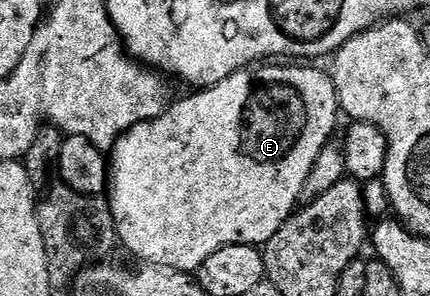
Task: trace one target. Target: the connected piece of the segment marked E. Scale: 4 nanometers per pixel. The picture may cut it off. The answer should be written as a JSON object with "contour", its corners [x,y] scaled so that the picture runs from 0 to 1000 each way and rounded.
{"contour":[[[614,216],[602,230],[579,230],[572,236],[556,236],[544,257],[535,257],[526,270],[516,270],[505,291],[486,291],[467,301],[463,311],[447,311],[440,331],[428,331],[402,341],[393,355],[391,368],[381,375],[377,392],[367,392],[358,405],[347,412],[333,412],[319,426],[305,426],[300,439],[286,453],[277,473],[272,473],[267,493],[256,510],[256,693],[260,699],[260,726],[270,747],[270,784],[277,814],[284,831],[291,831],[312,868],[326,872],[328,889],[351,892],[358,899],[391,899],[405,919],[453,919],[463,912],[465,895],[479,878],[479,865],[498,865],[498,851],[507,851],[507,838],[526,838],[535,824],[572,824],[574,831],[591,831],[598,838],[612,834],[619,818],[628,811],[633,797],[651,770],[672,733],[677,733],[684,713],[691,706],[698,682],[698,652],[702,635],[712,622],[712,595],[721,595],[721,581],[730,568],[730,541],[740,541],[740,514],[749,514],[749,500],[763,483],[774,476],[777,456],[772,453],[781,439],[781,395],[793,395],[795,375],[791,365],[791,345],[781,334],[781,301],[772,280],[770,260],[760,247],[753,250],[744,236],[733,236],[733,220],[726,216]]]}

